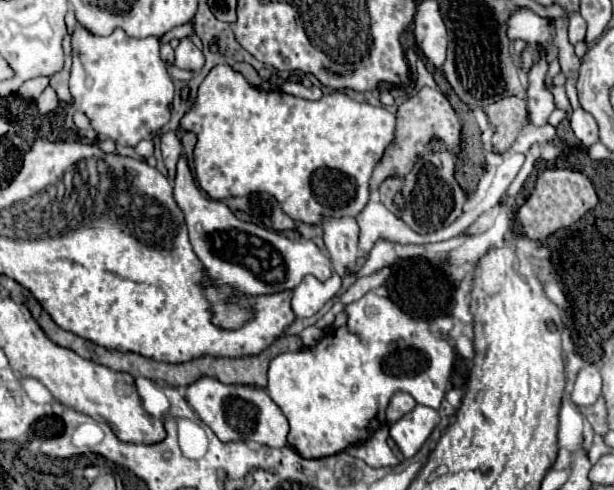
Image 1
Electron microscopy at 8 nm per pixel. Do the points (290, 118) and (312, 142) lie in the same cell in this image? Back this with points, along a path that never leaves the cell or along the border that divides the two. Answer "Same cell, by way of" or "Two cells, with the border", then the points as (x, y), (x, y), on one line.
Same cell, by way of (311, 122)

